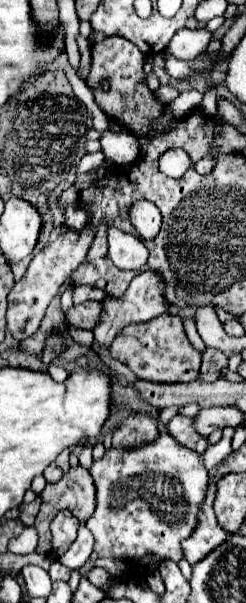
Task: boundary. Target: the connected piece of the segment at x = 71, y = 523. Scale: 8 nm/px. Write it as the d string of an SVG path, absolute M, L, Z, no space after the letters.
M69 510L59 512L51 522L53 550L67 550L77 538L77 528L79 528L79 520Z

